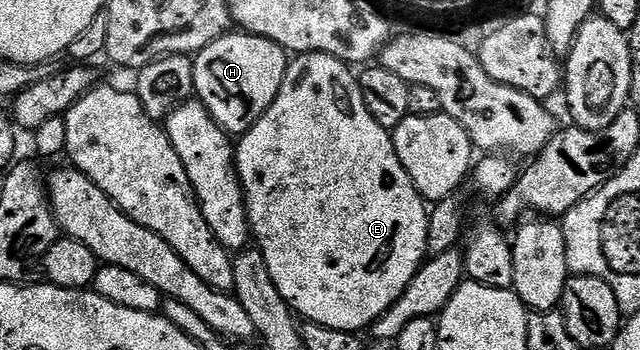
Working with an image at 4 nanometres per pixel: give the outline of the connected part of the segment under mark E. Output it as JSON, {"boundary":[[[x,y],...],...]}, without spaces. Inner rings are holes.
{"boundary":[[[299,54],[286,67],[286,75],[280,84],[280,92],[276,100],[252,124],[252,128],[241,135],[236,142],[236,161],[238,178],[242,181],[242,191],[246,193],[246,211],[250,217],[250,229],[256,239],[257,249],[262,251],[268,263],[268,272],[272,272],[272,280],[276,288],[280,288],[280,296],[290,305],[291,311],[303,314],[306,322],[315,322],[328,328],[365,331],[377,318],[384,316],[396,300],[412,284],[416,272],[427,261],[428,224],[430,216],[428,203],[420,196],[416,184],[404,172],[404,164],[400,164],[400,156],[396,156],[396,148],[391,131],[386,130],[368,112],[368,104],[364,104],[362,89],[353,70],[347,63],[333,58],[330,54]]]}

